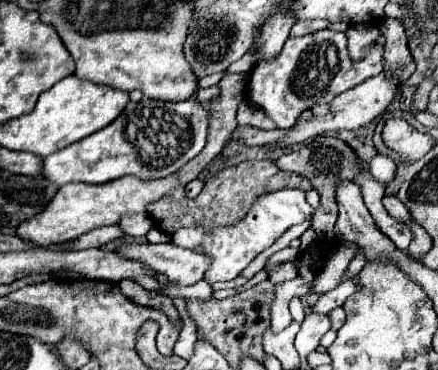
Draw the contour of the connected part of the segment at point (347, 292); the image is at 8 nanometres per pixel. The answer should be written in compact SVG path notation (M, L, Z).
M356 275L356 277L352 277L352 279L342 281L336 289L324 293L324 295L316 301L316 305L314 305L312 309L314 309L316 313L324 313L324 315L326 315L326 313L330 313L332 309L342 307L344 301L346 301L350 295L354 295L358 289L360 289L360 287L358 287L358 275Z

